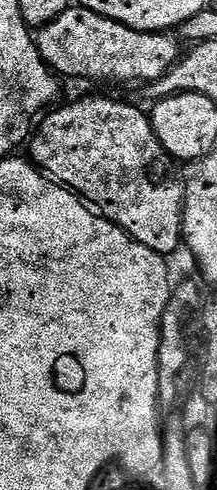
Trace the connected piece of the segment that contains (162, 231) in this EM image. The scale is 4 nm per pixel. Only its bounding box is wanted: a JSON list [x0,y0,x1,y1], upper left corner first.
[30,97,182,255]

